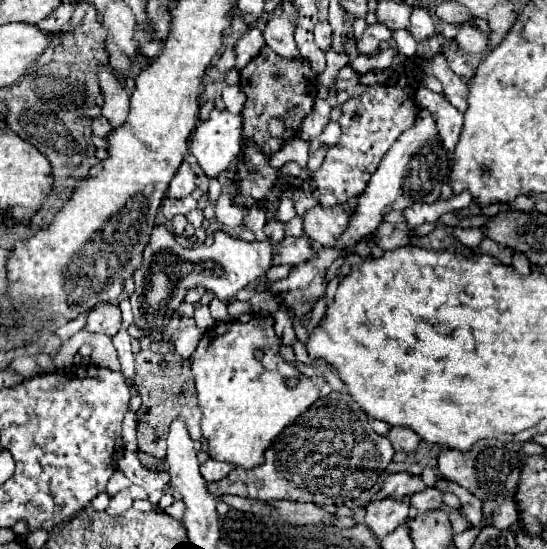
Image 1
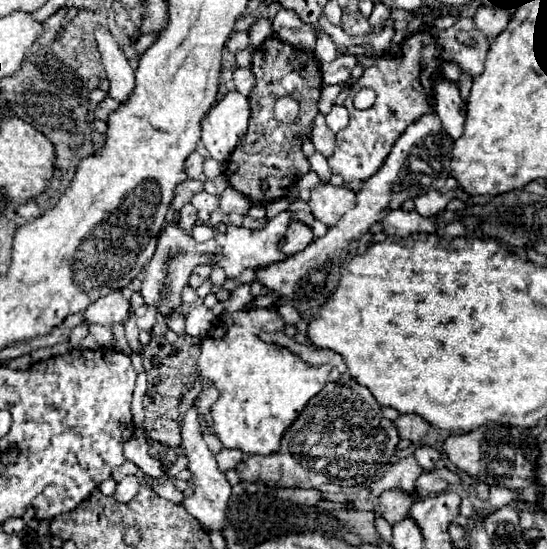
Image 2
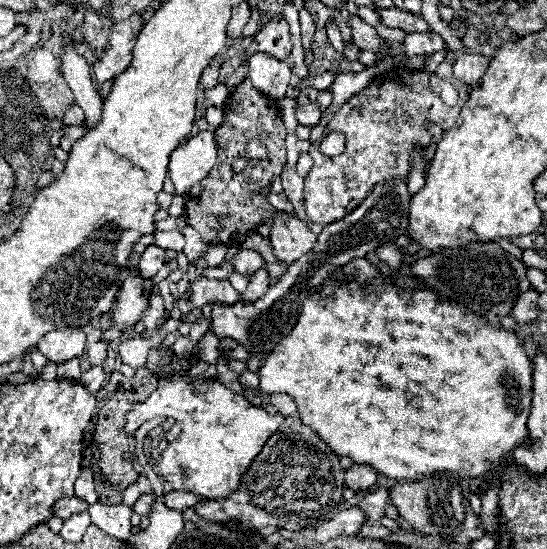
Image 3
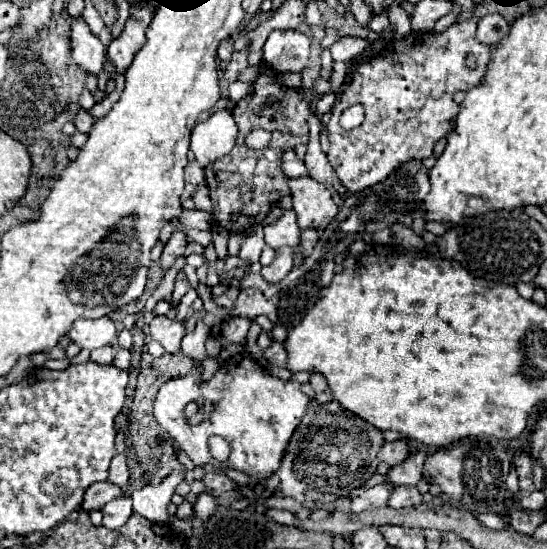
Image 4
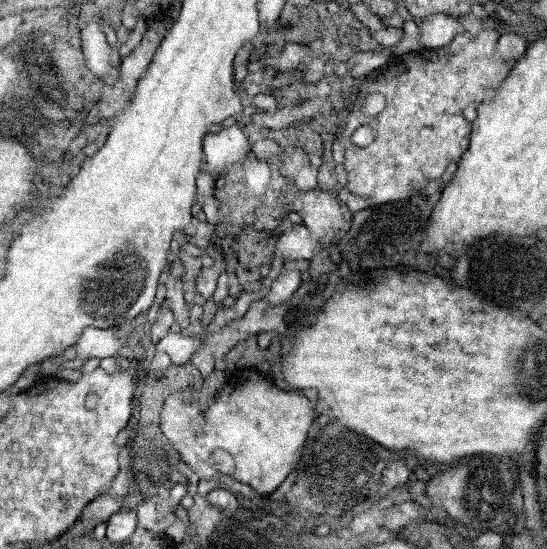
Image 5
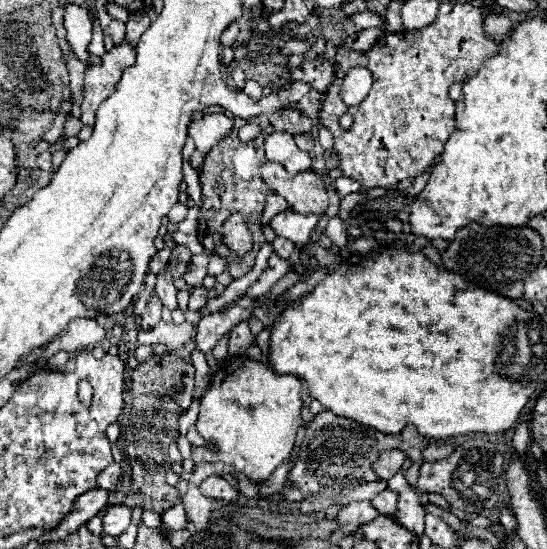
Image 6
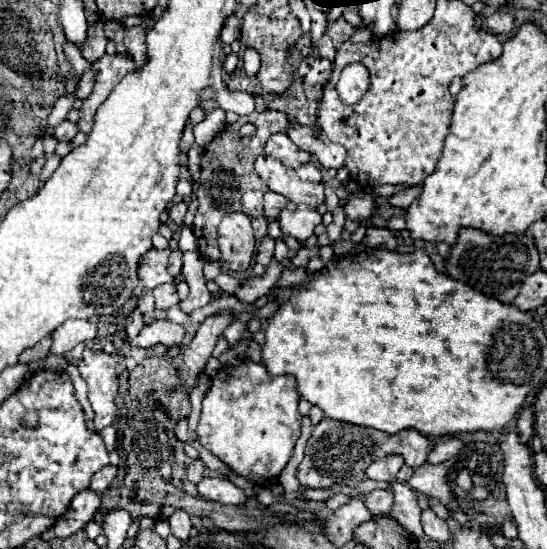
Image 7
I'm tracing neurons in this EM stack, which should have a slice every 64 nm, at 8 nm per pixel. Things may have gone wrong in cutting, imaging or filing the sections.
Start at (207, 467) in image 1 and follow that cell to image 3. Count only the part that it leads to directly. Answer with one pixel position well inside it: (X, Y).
(180, 501)

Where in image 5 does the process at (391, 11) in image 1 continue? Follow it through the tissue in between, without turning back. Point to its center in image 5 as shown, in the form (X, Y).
(378, 2)

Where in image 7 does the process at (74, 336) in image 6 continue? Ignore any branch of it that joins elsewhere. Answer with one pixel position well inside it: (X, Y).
(69, 334)

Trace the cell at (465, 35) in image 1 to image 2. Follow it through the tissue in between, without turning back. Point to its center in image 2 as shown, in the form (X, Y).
(493, 20)

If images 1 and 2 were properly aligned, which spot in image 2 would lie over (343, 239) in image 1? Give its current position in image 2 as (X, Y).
(353, 223)

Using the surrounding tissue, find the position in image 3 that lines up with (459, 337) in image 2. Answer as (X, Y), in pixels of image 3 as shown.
(416, 387)

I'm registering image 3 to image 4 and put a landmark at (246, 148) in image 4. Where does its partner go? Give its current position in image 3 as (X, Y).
(223, 171)

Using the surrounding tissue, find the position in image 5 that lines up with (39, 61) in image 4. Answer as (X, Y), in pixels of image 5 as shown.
(54, 70)

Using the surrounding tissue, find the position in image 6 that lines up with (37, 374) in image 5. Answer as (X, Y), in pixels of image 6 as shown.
(29, 365)

